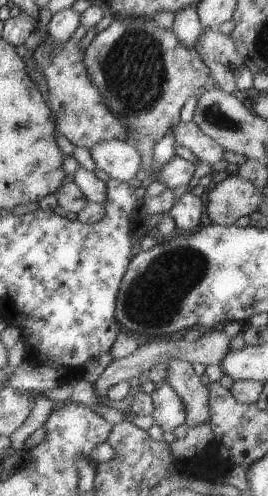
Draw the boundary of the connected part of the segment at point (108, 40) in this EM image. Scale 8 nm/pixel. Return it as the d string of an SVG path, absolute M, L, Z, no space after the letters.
M123 17L97 33L84 51L84 65L102 100L130 131L126 140L140 152L141 166L151 171L155 166L153 148L159 140L170 134L170 126L180 120L181 108L191 96L199 98L205 92L217 89L217 84L195 48L187 48L173 30L159 28L153 19Z

